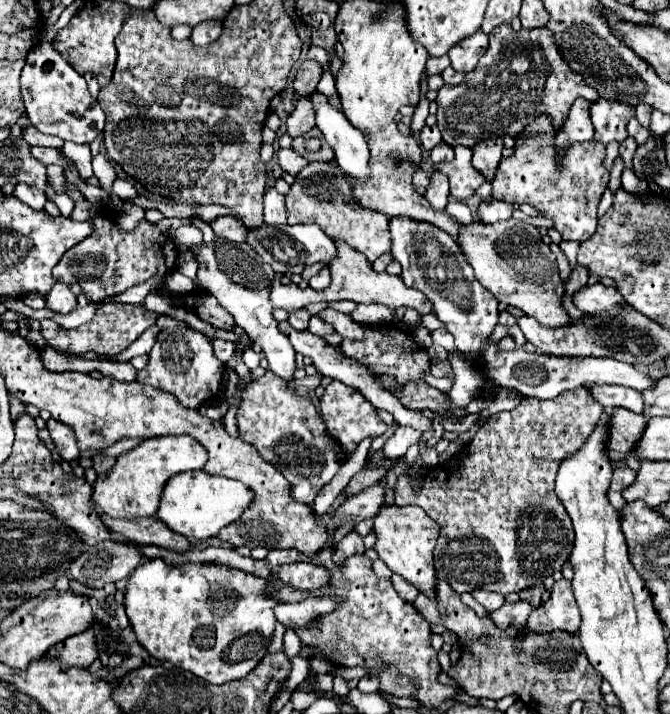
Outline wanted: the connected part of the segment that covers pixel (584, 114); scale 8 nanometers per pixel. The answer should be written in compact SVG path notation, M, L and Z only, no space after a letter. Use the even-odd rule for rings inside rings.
M577 99L573 105L571 105L571 111L569 111L569 117L567 121L561 125L559 133L557 133L557 149L559 149L559 157L563 153L563 147L575 143L575 141L591 141L595 131L593 131L593 123L589 119L589 109L591 109L591 101L587 99Z

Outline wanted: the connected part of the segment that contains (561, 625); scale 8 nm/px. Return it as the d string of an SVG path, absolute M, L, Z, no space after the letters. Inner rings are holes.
M561 579L553 585L551 599L533 611L533 617L529 617L527 629L543 631L543 633L563 629L569 633L577 633L579 623L581 623L581 617L571 591L571 583Z

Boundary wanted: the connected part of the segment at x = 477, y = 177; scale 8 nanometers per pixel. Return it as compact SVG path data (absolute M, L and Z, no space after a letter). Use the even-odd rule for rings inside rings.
M463 145L455 147L455 159L451 163L439 163L437 167L447 173L451 183L451 195L459 201L465 201L475 195L477 187L487 181L485 175L471 165L471 149Z

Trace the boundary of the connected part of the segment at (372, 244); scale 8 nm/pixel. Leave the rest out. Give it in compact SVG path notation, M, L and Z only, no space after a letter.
M311 161L305 171L295 177L295 183L287 193L287 223L315 223L329 237L343 239L353 249L361 251L369 263L387 253L391 247L389 215L361 207L353 197L351 183L345 179L345 173L335 161Z

